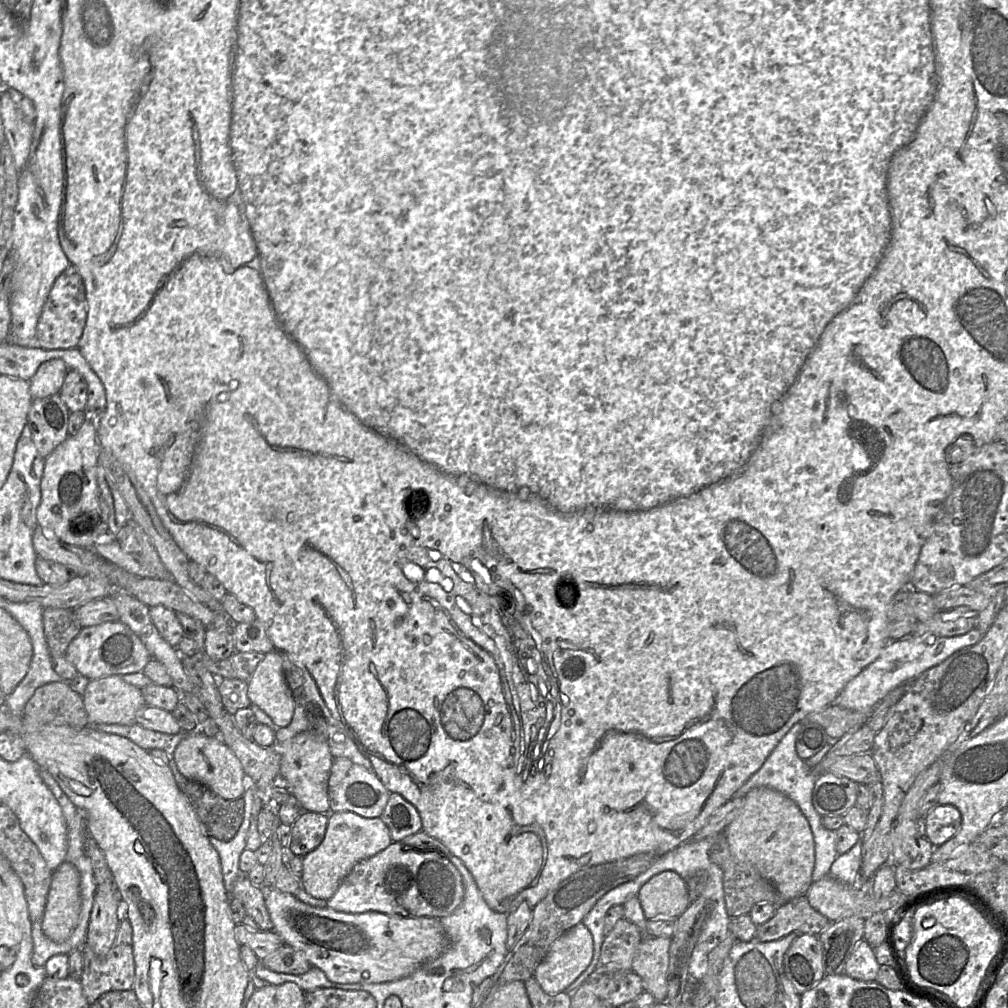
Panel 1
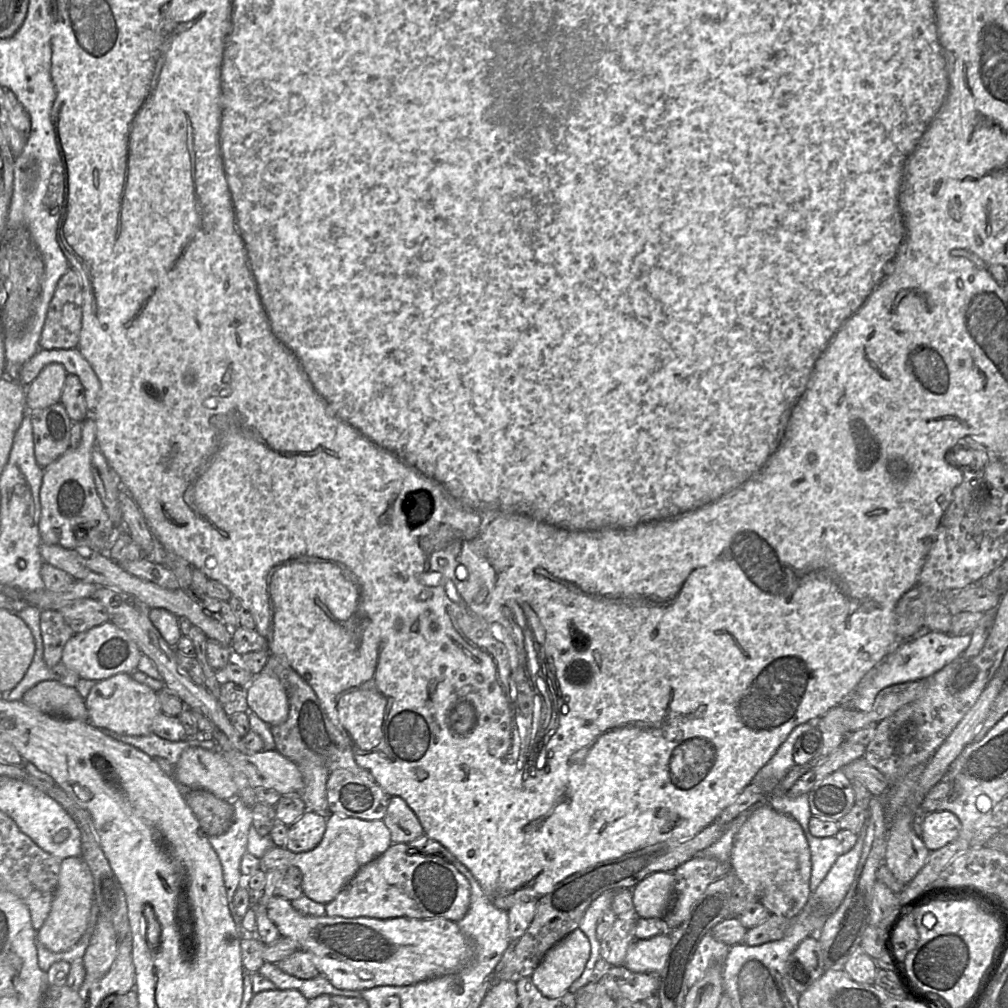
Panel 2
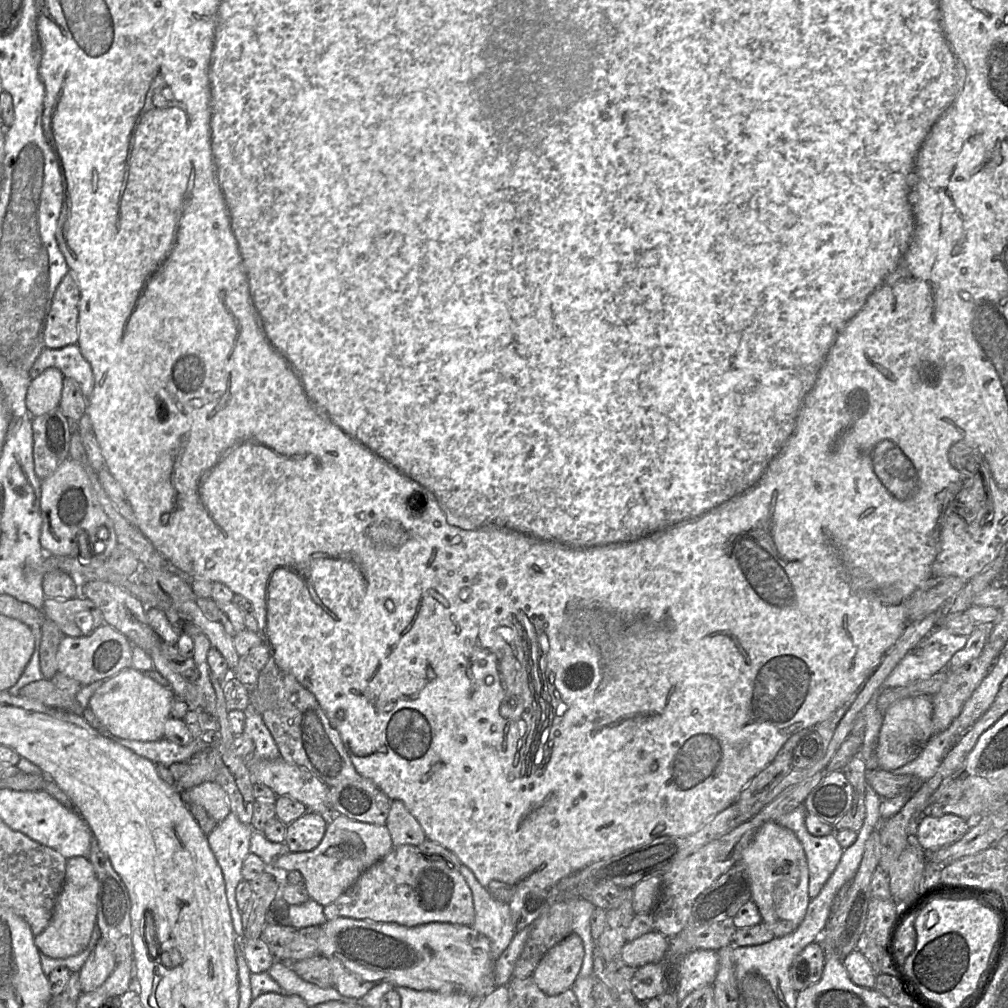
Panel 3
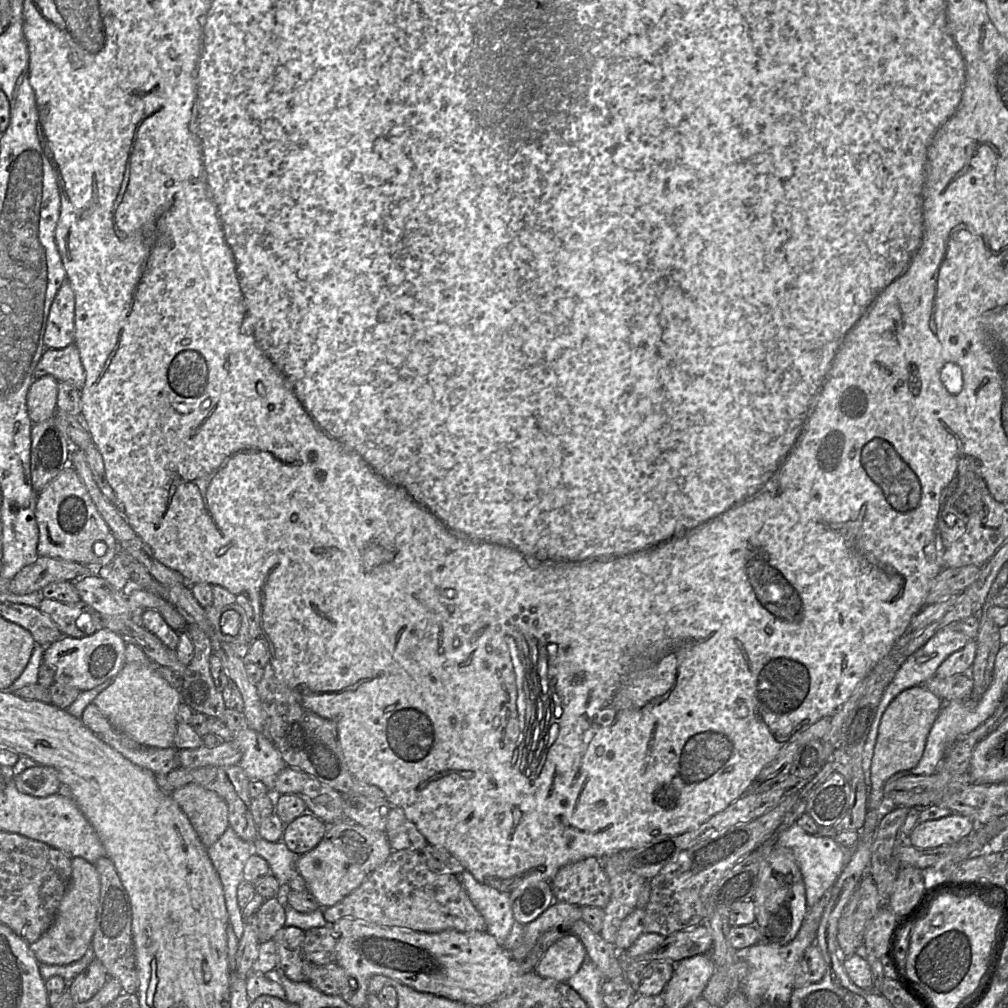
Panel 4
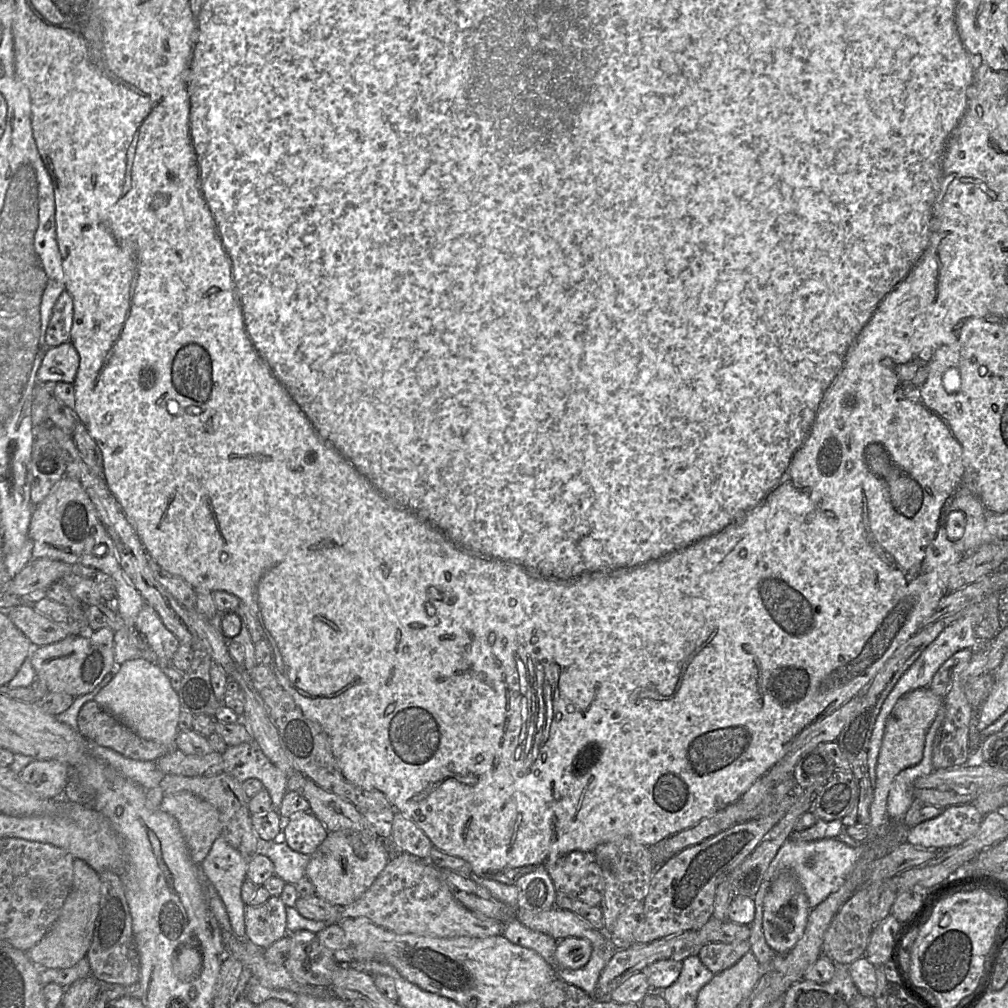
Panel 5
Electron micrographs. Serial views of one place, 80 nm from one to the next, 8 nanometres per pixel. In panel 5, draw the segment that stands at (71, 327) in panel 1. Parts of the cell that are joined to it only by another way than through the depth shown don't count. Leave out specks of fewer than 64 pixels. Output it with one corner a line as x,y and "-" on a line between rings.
64,290
52,308
45,332
47,347
56,347
68,342
73,321
73,301
70,293

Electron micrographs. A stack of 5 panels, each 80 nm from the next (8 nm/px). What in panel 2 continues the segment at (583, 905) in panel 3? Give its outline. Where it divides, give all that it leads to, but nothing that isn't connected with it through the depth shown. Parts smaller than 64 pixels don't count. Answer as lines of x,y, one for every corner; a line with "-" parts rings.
607,891
597,897
585,911
579,922
579,928
588,938
590,955
582,974
571,984
568,991
573,994
591,981
593,969
600,958
600,940
596,936
596,925
604,910
609,909
616,891

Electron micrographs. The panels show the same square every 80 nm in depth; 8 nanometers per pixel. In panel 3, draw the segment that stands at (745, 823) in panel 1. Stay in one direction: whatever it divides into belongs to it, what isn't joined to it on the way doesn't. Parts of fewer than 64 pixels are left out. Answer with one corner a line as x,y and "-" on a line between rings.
776,821
763,824
742,851
740,863
745,867
753,900
762,923
775,938
792,933
803,920
809,905
809,873
803,846
795,833

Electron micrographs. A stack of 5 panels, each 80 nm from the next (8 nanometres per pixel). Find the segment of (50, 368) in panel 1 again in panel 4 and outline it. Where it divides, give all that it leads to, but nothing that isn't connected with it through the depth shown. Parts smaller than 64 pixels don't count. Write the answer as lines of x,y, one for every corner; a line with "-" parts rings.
44,375
32,382
26,404
33,424
54,416
57,410
58,383
59,381
52,375

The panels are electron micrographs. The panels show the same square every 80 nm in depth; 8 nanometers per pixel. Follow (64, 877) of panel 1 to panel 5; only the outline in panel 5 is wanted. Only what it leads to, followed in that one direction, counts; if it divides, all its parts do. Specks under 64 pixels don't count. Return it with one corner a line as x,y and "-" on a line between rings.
82,859
74,860
73,871
72,886
58,918
46,935
27,951
34,965
42,965
48,969
66,969
74,966
87,954
99,911
100,876

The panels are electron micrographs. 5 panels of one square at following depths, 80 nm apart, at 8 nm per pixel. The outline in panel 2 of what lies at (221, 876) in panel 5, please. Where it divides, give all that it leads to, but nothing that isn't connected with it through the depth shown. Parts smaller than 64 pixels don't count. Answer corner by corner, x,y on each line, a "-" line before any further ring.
234,798
232,804
234,814
230,828
222,835
208,837
208,840
221,862
231,914
240,925
241,919
235,914
233,897
237,889
245,882
240,865
242,857
247,852
248,833
253,824
253,811
239,798

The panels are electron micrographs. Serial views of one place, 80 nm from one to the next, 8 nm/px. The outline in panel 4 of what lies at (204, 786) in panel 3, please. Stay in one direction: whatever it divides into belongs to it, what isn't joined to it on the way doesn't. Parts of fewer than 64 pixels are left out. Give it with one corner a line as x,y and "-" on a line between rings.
190,783
173,790
171,796
186,814
206,848
214,844
229,826
227,804
216,792
208,790
198,784

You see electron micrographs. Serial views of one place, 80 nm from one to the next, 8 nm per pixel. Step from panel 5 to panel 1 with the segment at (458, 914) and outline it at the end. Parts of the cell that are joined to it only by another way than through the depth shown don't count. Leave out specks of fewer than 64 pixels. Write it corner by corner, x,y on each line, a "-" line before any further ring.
401,842
392,843
376,855
359,861
342,880
327,907
344,913
359,914
375,911
394,916
443,918
462,903
464,885
461,874
444,855
436,851
418,850

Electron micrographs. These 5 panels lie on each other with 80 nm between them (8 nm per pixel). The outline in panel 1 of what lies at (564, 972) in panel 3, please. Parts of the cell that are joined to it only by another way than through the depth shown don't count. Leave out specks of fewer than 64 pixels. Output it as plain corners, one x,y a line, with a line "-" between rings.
582,923
566,931
549,948
533,978
547,994
563,992
589,966
593,938

